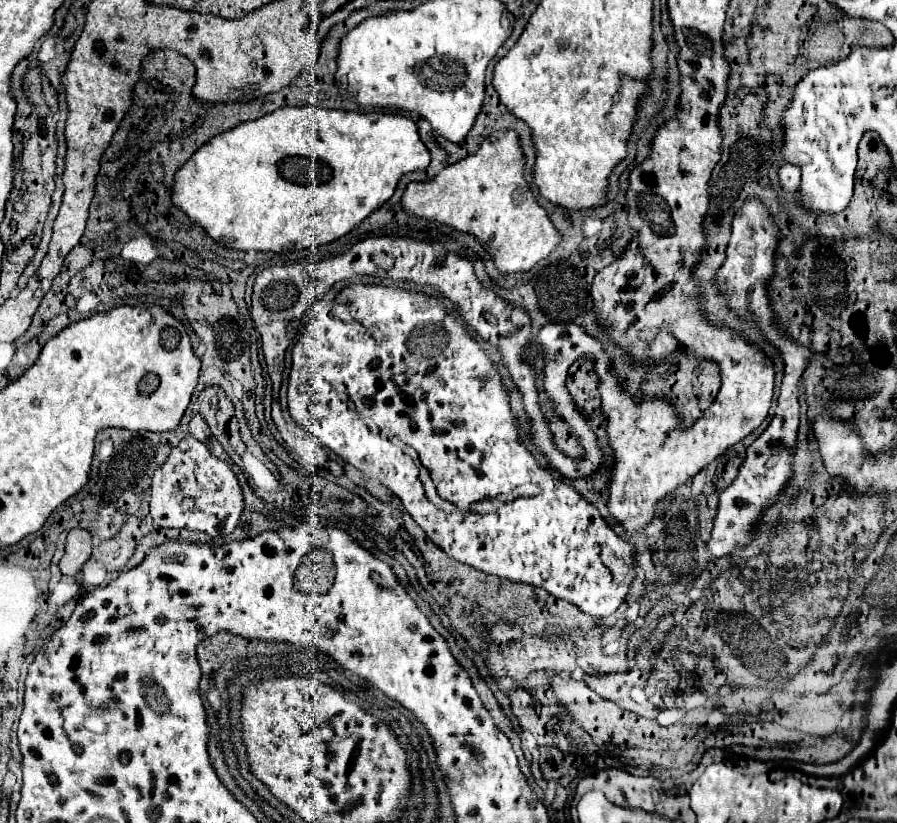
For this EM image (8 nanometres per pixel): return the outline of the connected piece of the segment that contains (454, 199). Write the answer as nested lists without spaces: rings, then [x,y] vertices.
[[[495,131],[489,135],[479,151],[467,159],[461,159],[455,165],[445,167],[437,177],[427,183],[409,183],[403,193],[403,211],[407,215],[419,217],[423,221],[435,221],[439,225],[447,225],[453,231],[473,235],[479,243],[491,245],[491,261],[495,263],[501,275],[525,273],[541,259],[549,257],[549,253],[559,245],[561,235],[549,221],[545,209],[533,197],[525,177],[523,177],[523,155],[517,143],[515,131]]]

